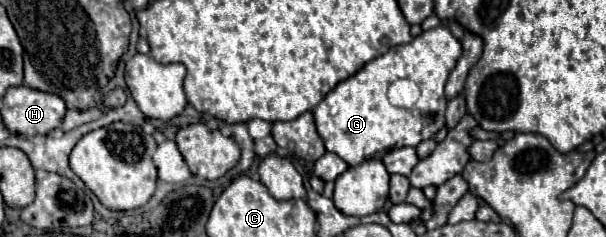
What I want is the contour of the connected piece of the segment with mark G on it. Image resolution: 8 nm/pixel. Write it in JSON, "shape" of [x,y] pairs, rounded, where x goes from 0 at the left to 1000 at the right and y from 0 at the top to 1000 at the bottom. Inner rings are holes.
{"shape":[[[726,105],[696,131],[670,190],[647,198],[561,342],[515,468],[538,637],[554,646],[574,696],[591,696],[604,671],[630,671],[650,620],[686,620],[693,595],[713,586],[736,527],[733,477],[739,418],[733,409],[733,359],[759,232],[759,173],[736,105]],[[660,325],[673,325],[693,367],[693,418],[677,460],[650,451],[637,409],[640,359]]]}

